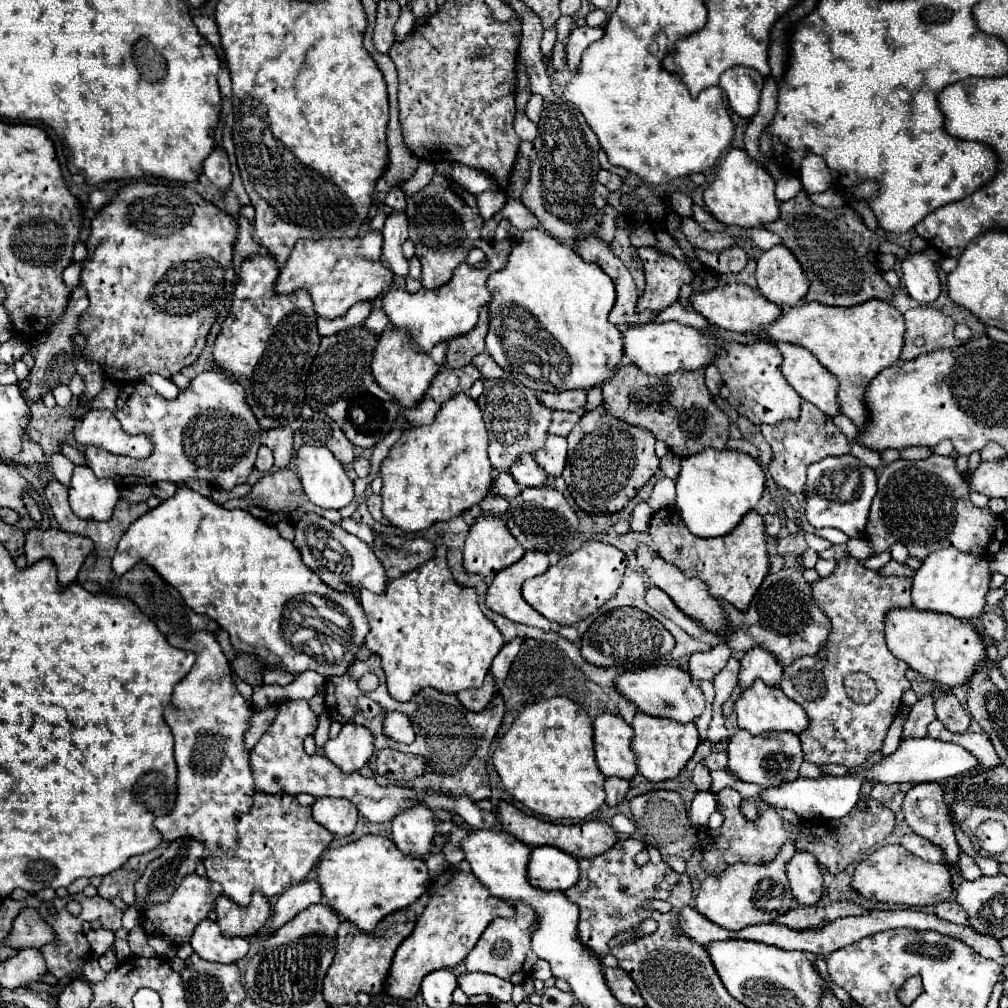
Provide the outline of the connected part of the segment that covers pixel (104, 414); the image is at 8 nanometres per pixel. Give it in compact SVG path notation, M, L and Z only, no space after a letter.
M92 409L74 425L74 437L80 445L102 447L116 455L146 459L152 453L152 441L146 435L128 435L122 431L112 411Z

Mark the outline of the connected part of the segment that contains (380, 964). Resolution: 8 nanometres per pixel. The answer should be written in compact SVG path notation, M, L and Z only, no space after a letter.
M426 892L410 907L386 915L370 933L356 931L356 927L350 925L348 921L340 923L338 933L336 933L334 961L326 973L324 991L322 991L324 1001L330 1007L358 1005L358 999L356 999L358 991L364 991L368 995L382 993L386 977L388 977L388 969L390 969L390 963L392 963L392 957L394 957L398 945L412 933L412 929L416 925L416 917L420 915L429 901L430 894Z

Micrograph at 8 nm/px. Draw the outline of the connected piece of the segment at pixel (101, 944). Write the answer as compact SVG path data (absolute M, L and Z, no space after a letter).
M90 929L88 931L88 943L92 945L94 953L104 955L114 945L114 933L110 929Z

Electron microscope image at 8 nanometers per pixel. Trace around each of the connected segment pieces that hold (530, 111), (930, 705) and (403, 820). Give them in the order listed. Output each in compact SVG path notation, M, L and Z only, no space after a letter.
M532 95L532 97L530 97L528 107L526 107L526 115L528 115L530 121L538 123L538 119L540 119L540 111L542 111L542 103L544 103L544 99L538 97L538 95Z
M926 693L910 709L908 721L904 725L904 737L924 737L928 725L934 721L934 693Z
M416 805L406 813L400 813L392 821L392 841L402 853L410 857L426 859L434 847L434 815L424 805Z

